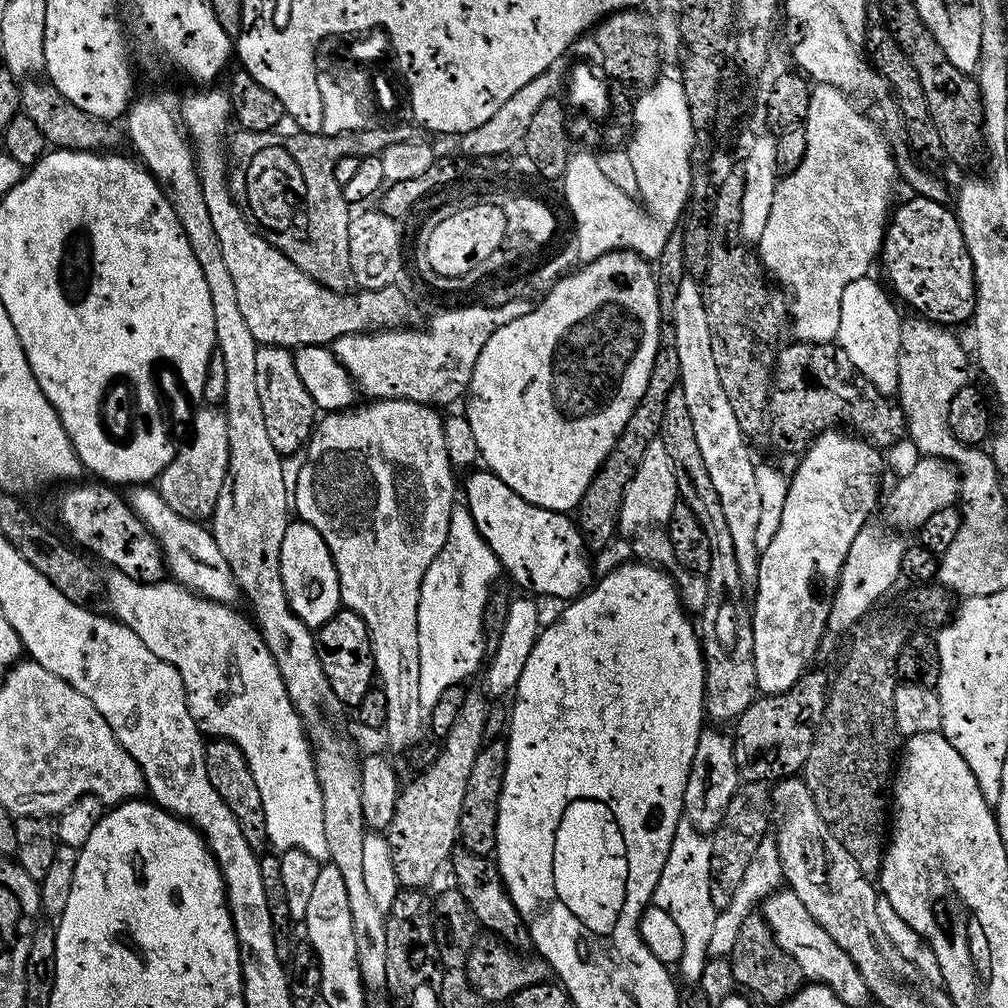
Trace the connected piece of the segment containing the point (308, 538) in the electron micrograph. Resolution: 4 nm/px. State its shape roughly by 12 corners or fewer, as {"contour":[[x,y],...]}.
{"contour":[[318,530],[282,534],[282,586],[310,629],[342,607],[340,575]]}

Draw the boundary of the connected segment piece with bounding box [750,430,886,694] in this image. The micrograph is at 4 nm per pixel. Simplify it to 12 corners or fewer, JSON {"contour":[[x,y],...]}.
{"contour":[[819,433],[760,554],[756,687],[790,690],[826,635],[886,472]]}

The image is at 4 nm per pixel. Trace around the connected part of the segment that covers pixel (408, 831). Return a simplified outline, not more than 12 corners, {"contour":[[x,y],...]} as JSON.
{"contour":[[465,691],[386,837],[401,889],[427,889],[460,835],[490,700]]}

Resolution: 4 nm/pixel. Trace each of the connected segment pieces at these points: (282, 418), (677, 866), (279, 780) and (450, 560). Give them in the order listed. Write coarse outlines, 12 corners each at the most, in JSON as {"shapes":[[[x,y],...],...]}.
{"shapes":[[[293,349],[254,354],[266,431],[281,458],[303,453],[318,423]],[[687,818],[674,830],[652,904],[682,934],[678,969],[698,982],[718,909],[712,841]],[[115,570],[111,615],[246,754],[273,849],[328,860],[304,721],[247,619]],[[468,505],[418,598],[418,702],[477,675],[500,559]]]}

